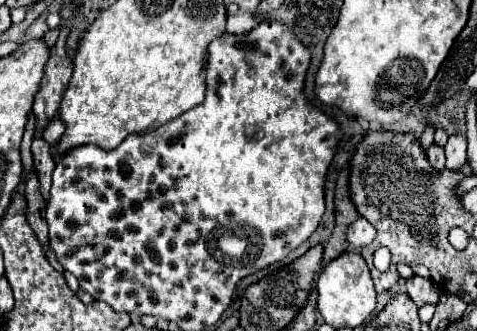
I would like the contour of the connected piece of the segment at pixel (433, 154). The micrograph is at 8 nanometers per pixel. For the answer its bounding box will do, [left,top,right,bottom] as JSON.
[427,145,445,171]

